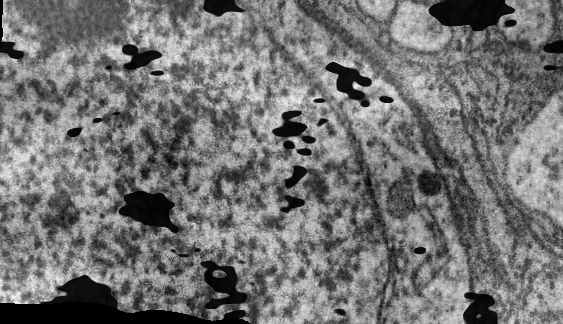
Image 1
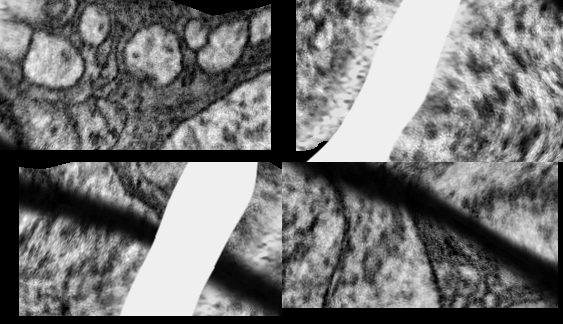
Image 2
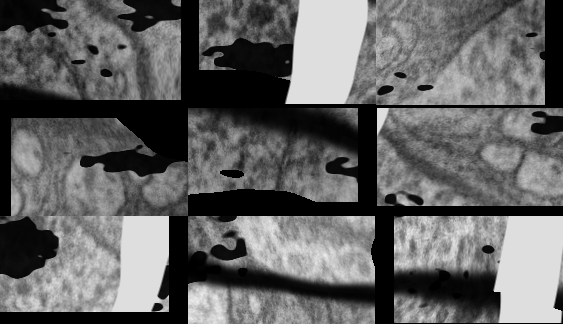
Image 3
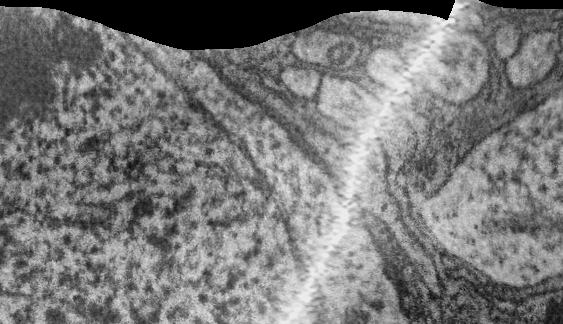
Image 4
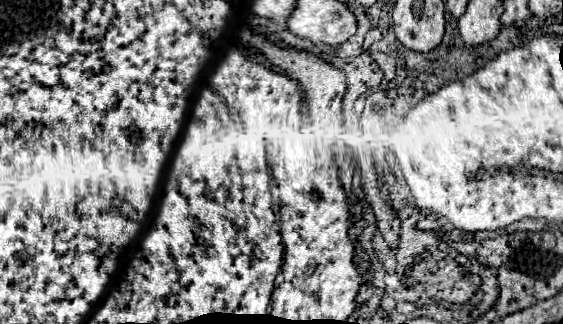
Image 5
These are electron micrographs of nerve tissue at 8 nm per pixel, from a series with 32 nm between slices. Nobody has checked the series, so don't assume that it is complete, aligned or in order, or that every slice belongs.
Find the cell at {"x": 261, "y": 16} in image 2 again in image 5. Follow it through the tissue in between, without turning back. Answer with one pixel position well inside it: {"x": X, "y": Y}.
{"x": 515, "y": 9}

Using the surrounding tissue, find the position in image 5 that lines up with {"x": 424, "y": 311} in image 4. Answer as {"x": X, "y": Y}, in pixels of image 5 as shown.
{"x": 379, "y": 262}

